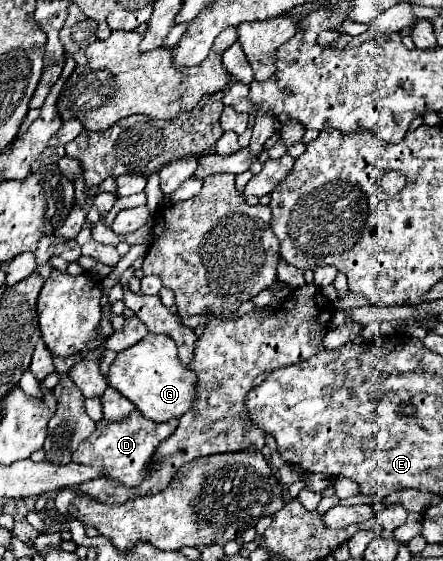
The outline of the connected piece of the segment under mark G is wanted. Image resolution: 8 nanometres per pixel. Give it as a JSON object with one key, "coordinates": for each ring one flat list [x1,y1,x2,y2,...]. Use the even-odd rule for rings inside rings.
{"coordinates":[[149,333,137,345,117,355,109,369,109,385,133,401,143,417,151,421,169,421,171,417,181,417,193,407,197,373,179,361,177,345,171,337]]}

